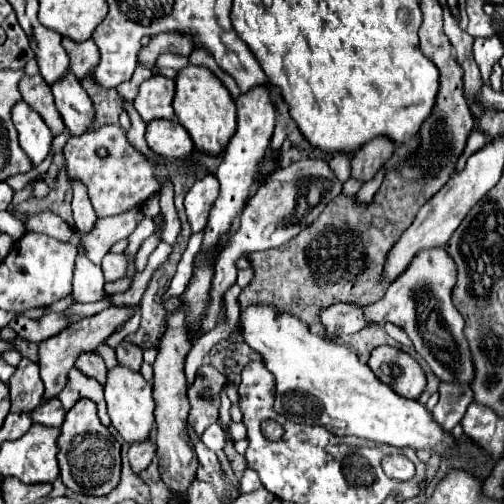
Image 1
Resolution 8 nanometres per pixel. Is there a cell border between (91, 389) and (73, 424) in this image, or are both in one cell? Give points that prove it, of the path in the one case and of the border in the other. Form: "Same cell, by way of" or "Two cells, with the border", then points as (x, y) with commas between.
Two cells, with the border (67, 410), (70, 410), (76, 404), (76, 401), (80, 399), (91, 399), (97, 405), (97, 414), (102, 425), (112, 429)

